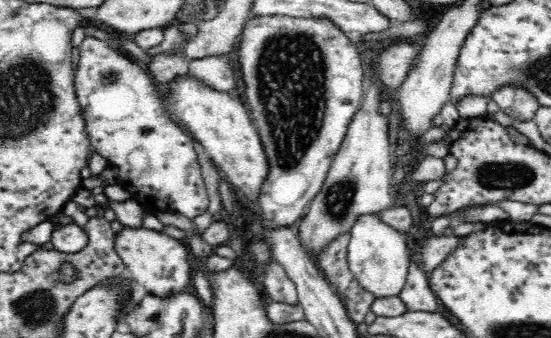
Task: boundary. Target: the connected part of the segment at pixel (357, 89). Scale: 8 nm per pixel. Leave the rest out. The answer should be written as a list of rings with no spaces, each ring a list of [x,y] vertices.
[[[251,16],[245,19],[245,25],[241,29],[239,42],[237,42],[235,53],[235,61],[239,65],[239,73],[245,85],[245,99],[249,104],[249,115],[253,117],[252,122],[257,128],[261,144],[263,145],[265,156],[267,156],[267,164],[269,164],[269,171],[261,183],[259,189],[259,207],[261,207],[262,225],[266,227],[290,227],[295,229],[297,219],[303,216],[307,211],[307,207],[312,199],[321,191],[325,183],[329,168],[331,167],[333,158],[337,151],[339,151],[341,143],[345,137],[346,129],[349,121],[361,104],[361,97],[363,97],[363,69],[361,68],[361,59],[359,52],[357,52],[356,44],[354,43],[354,36],[347,35],[341,31],[339,27],[331,21],[331,18],[323,17],[292,17],[292,16]]]

